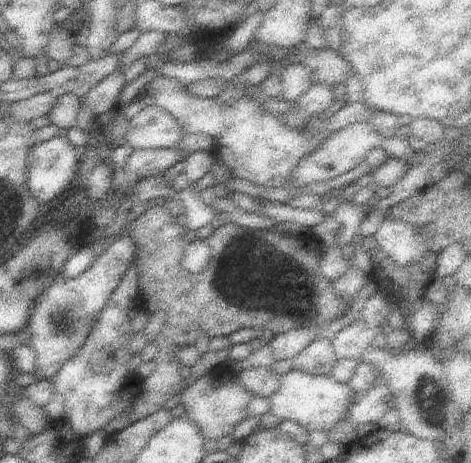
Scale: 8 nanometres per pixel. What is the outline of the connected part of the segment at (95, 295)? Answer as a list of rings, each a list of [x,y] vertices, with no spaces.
[[[121,234],[96,258],[86,272],[79,274],[79,277],[67,278],[59,283],[53,282],[43,292],[39,292],[41,296],[35,298],[35,308],[27,322],[27,330],[30,332],[29,345],[33,348],[37,360],[37,370],[31,372],[35,376],[35,382],[48,380],[52,384],[55,374],[61,370],[67,358],[79,352],[107,300],[135,259],[137,250],[133,240],[127,234]]]

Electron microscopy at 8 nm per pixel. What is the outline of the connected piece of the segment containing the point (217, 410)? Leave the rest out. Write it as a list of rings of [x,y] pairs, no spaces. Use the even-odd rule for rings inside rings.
[[[225,365],[213,368],[209,374],[197,378],[179,395],[180,404],[185,409],[189,420],[197,424],[204,441],[217,441],[221,437],[231,435],[233,428],[247,417],[247,404],[254,398],[249,390],[245,390],[239,382],[237,373],[233,373]]]

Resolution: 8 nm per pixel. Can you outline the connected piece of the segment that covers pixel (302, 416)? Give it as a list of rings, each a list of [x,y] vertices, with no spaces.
[[[291,368],[289,372],[282,374],[279,378],[279,388],[267,398],[269,402],[269,413],[282,422],[289,420],[304,428],[307,433],[315,428],[325,430],[330,436],[330,430],[341,420],[350,416],[349,410],[356,398],[354,391],[345,384],[335,382],[330,375],[318,376],[306,374]]]

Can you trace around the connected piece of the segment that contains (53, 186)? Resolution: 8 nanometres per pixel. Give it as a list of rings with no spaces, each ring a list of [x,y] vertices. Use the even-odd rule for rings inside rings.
[[[55,136],[45,142],[37,142],[27,156],[27,187],[40,204],[64,196],[77,180],[79,160],[74,146],[66,136]]]

